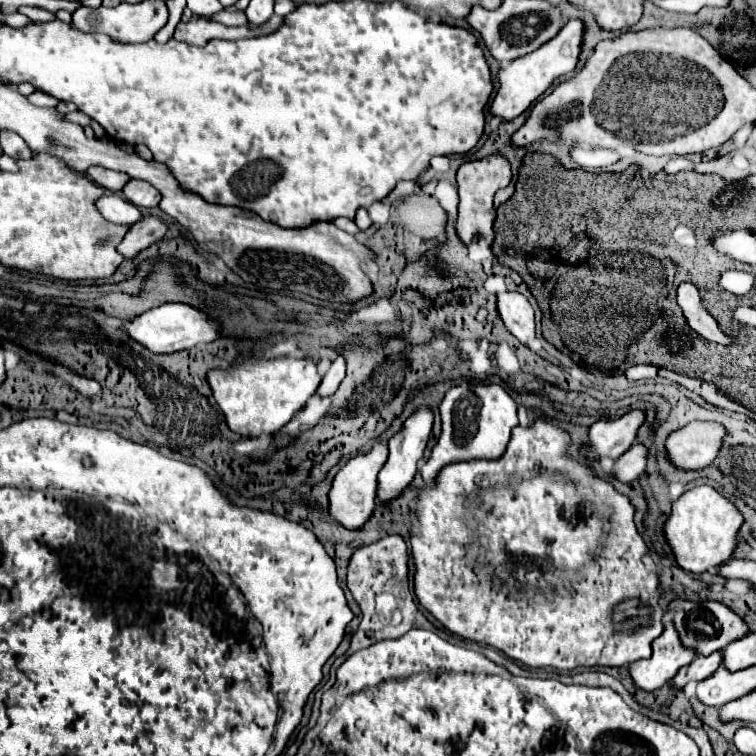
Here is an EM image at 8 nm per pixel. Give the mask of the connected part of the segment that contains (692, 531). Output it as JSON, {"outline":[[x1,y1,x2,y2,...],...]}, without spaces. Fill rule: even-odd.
{"outline":[[709,485,693,487,685,491,675,503,673,511,663,525,665,539,681,569,689,573,705,573,729,559,735,547,735,535,743,523,735,505]]}

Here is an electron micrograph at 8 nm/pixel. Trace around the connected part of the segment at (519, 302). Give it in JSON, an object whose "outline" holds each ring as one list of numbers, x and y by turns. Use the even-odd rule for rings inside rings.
{"outline":[[501,293,497,297,497,313,503,319,507,331,515,335,521,343,527,343,535,337,535,313,521,293]]}

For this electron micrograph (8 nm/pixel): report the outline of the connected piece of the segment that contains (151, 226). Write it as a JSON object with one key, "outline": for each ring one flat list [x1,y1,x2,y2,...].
{"outline":[[143,217,143,221,135,223,129,233,119,243,119,253,125,259,135,259,143,249,161,241,167,233,167,225,159,217]]}

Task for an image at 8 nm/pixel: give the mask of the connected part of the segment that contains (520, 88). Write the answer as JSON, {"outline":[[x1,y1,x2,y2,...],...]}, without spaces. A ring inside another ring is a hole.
{"outline":[[571,19,551,41,547,41,543,47,533,51,531,55,519,57,511,61,509,65,501,67,497,73,497,93,493,97,493,103,489,107,489,113,499,117,501,121,511,121,517,115,521,115,557,77,571,73,577,65,579,45,583,35,583,23,579,19]]}

